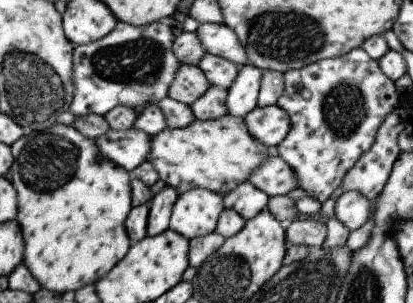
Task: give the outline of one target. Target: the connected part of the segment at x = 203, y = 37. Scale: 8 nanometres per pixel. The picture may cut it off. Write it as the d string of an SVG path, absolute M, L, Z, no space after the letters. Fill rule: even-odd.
M200 23L195 35L206 53L225 58L237 66L248 63L237 34L224 23Z

